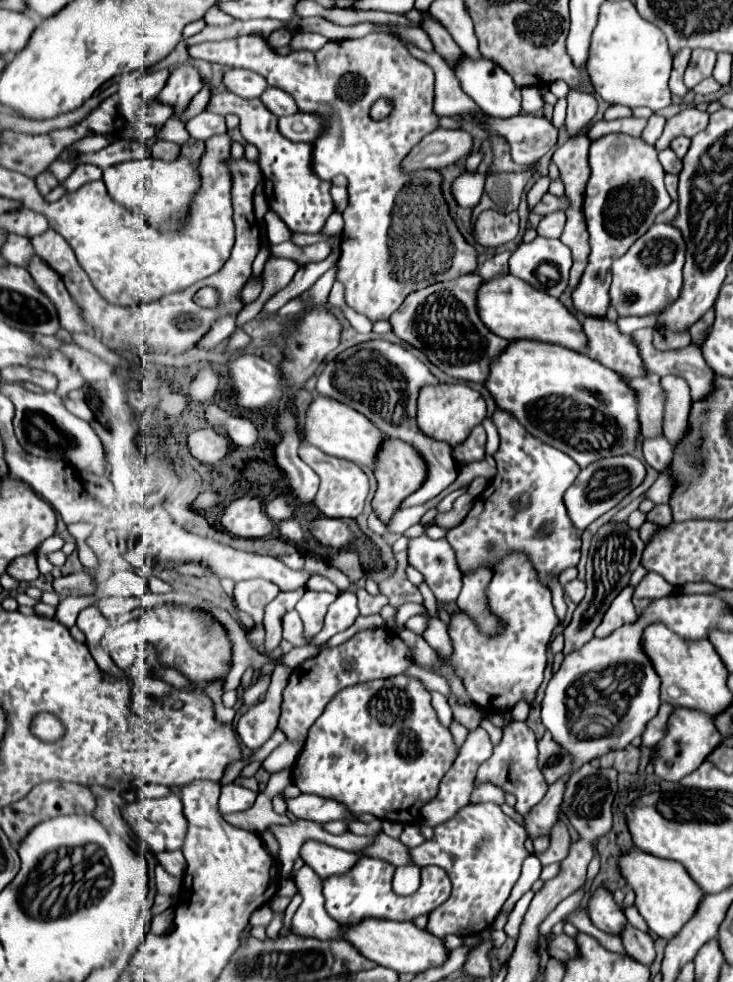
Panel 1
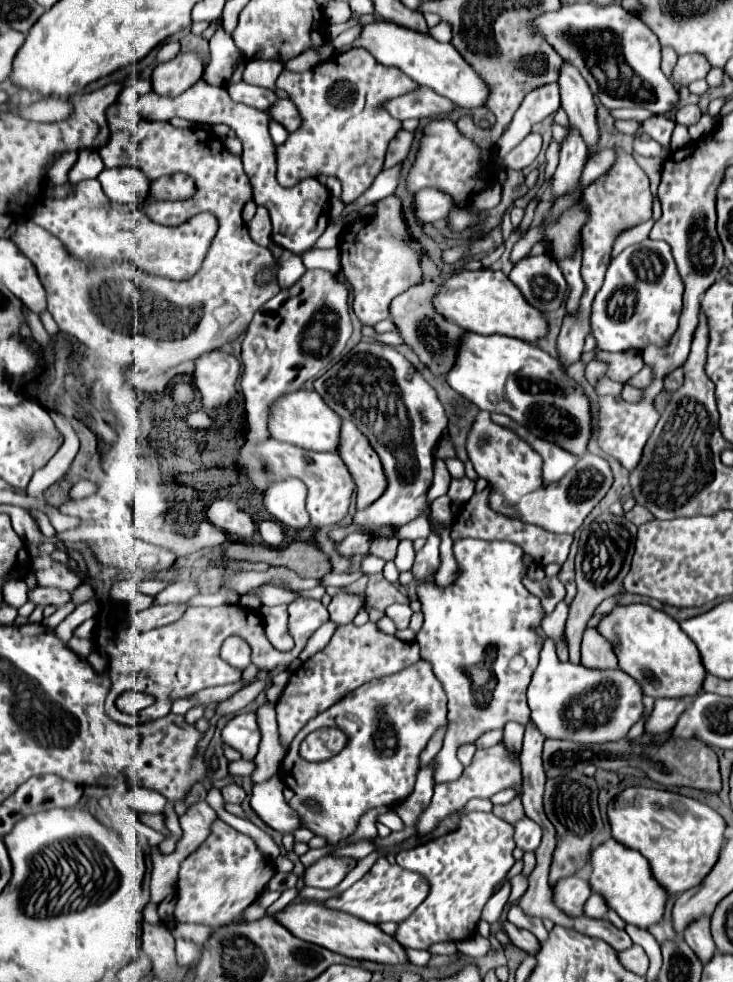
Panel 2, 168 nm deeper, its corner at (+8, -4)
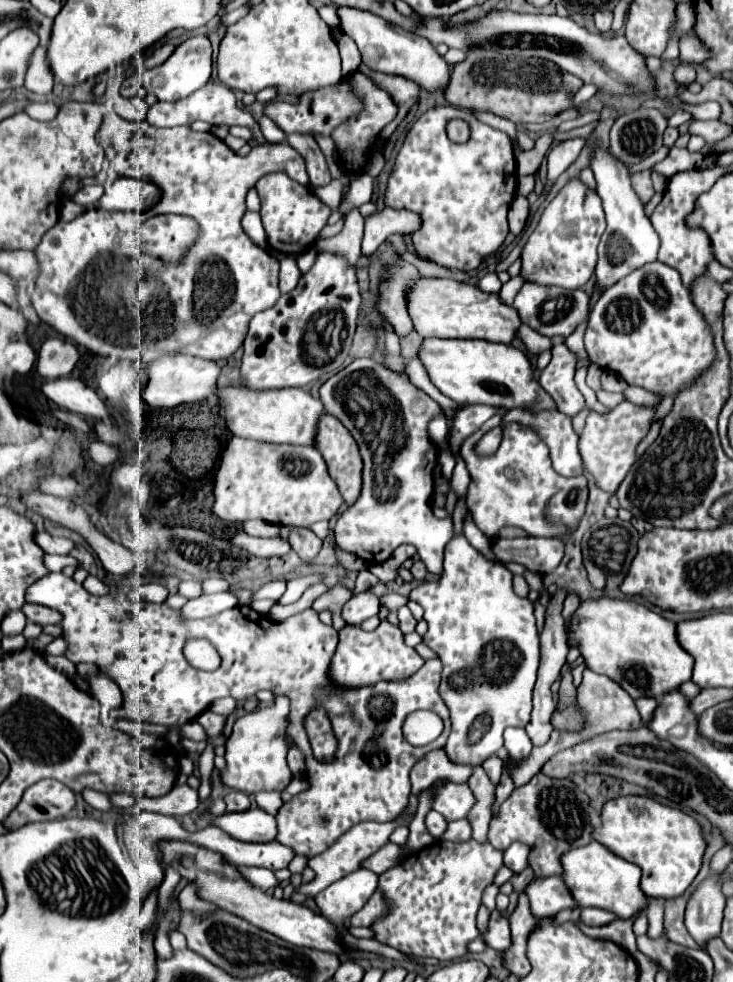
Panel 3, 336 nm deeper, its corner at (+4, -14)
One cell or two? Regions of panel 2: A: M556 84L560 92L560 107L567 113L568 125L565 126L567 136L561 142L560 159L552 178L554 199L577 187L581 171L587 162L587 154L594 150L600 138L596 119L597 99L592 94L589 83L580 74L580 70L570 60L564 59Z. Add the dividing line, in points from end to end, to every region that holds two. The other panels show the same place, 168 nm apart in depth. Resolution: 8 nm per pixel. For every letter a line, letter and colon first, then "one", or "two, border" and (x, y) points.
A: two, border (568, 124), (572, 124), (578, 130), (589, 151)

